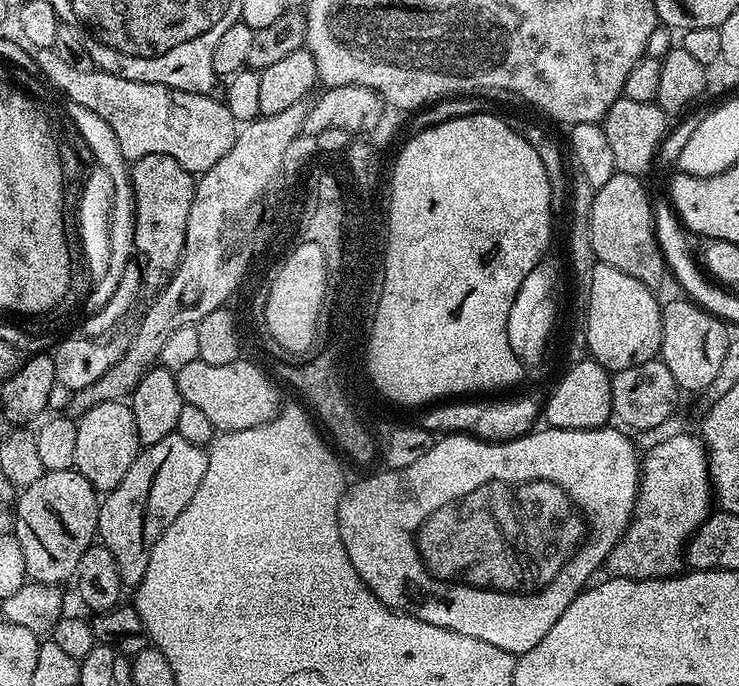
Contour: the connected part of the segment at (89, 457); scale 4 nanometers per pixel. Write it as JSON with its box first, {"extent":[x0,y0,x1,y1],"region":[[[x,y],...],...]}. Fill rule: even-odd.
{"extent":[75,400,142,494],"region":[[[111,400],[96,404],[79,417],[76,429],[78,454],[75,471],[83,474],[96,487],[97,492],[107,494],[114,491],[118,482],[126,478],[126,470],[134,466],[136,457],[142,451],[138,438],[138,422],[132,413],[131,403],[124,400]]]}

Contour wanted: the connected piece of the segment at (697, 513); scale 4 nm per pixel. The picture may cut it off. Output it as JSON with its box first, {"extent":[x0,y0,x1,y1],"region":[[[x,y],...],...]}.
{"extent":[606,435,714,580],"region":[[[699,435],[668,436],[660,440],[648,453],[643,453],[640,466],[640,487],[636,494],[636,508],[624,537],[612,548],[606,568],[612,576],[631,580],[662,580],[671,578],[685,567],[684,550],[688,539],[702,526],[714,508],[712,478],[708,475],[708,453]]]}

